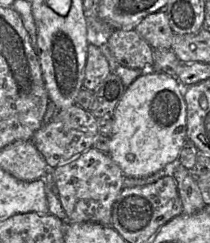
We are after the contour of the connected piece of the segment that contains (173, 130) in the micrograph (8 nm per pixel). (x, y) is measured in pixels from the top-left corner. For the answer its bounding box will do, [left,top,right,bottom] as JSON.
[109,73,187,178]

